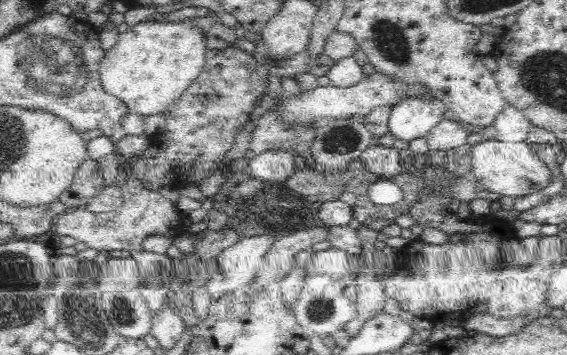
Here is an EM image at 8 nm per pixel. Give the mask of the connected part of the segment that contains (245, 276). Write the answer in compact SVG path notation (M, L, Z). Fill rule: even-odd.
M271 235L245 236L218 254L218 270L215 269L208 275L209 280L205 285L210 291L211 299L219 297L225 291L250 284L267 251L277 240L277 237Z

